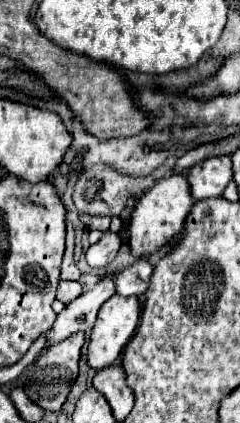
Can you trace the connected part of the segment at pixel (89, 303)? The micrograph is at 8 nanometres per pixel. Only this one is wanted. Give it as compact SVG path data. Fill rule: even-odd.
M110 277L100 279L94 289L80 295L68 303L62 313L58 313L54 325L46 331L46 347L52 347L78 331L90 331L94 327L98 309L114 295L114 287L110 287L108 281Z

